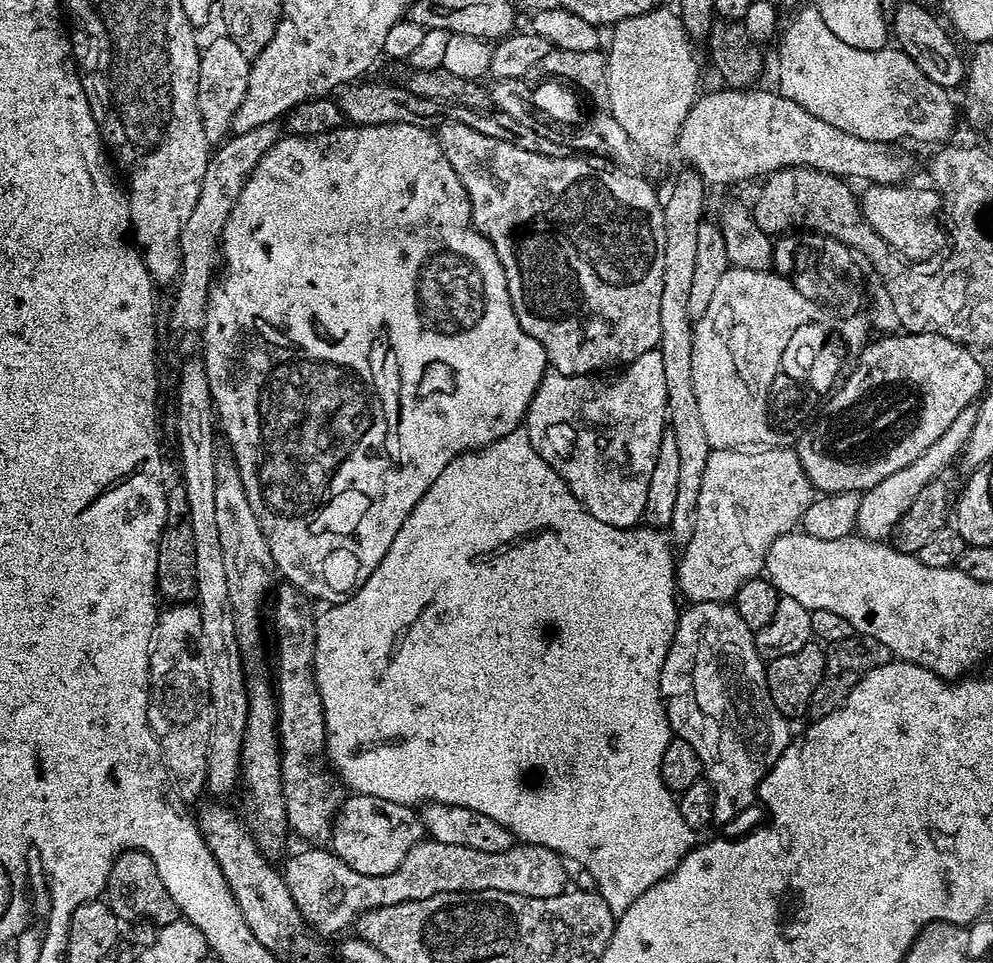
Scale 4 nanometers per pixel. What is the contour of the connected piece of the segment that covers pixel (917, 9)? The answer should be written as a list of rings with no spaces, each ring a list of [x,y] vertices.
[[[900,4],[896,13],[891,13],[890,32],[900,51],[916,63],[918,70],[922,70],[930,82],[938,82],[938,86],[955,90],[959,84],[961,87],[965,83],[966,60],[965,57],[964,60],[960,57],[960,52],[956,49],[957,41],[953,33],[946,27],[945,21],[937,16],[920,4]]]

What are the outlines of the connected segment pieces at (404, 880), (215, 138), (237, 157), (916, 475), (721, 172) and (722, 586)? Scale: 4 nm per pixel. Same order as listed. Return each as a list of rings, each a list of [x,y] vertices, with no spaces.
[[[425,838],[414,846],[414,850],[410,850],[410,854],[406,854],[406,858],[402,858],[402,866],[398,866],[398,870],[381,876],[367,876],[358,874],[358,870],[350,870],[350,866],[346,866],[346,862],[342,862],[342,858],[338,858],[335,852],[327,847],[308,846],[305,848],[308,848],[305,852],[300,852],[285,862],[282,875],[304,919],[324,938],[342,931],[347,924],[349,927],[356,917],[361,916],[366,910],[374,910],[382,906],[398,906],[402,902],[428,900],[434,894],[443,892],[498,890],[530,898],[554,898],[569,887],[568,872],[564,869],[566,867],[564,857],[559,852],[537,844],[516,842],[512,847],[501,852],[487,852],[486,850],[470,850],[470,846],[446,846],[446,842]]]
[[[221,34],[213,44],[203,45],[198,66],[198,114],[209,145],[219,145],[233,131],[232,120],[248,93],[251,69],[250,58],[227,35]]]
[[[267,123],[253,130],[237,133],[229,137],[209,157],[205,177],[202,178],[202,193],[195,204],[195,214],[182,226],[180,239],[180,274],[175,281],[176,297],[172,300],[172,318],[168,324],[176,338],[204,331],[204,319],[208,314],[208,296],[214,287],[218,269],[222,264],[222,236],[219,231],[208,232],[200,220],[216,220],[222,224],[229,217],[234,202],[241,194],[242,186],[248,181],[250,173],[261,158],[280,138],[277,123]]]
[[[975,407],[962,410],[962,414],[958,414],[958,418],[954,418],[954,422],[950,422],[946,434],[942,434],[942,438],[938,438],[938,442],[934,442],[934,446],[922,450],[922,454],[918,454],[918,458],[914,458],[914,462],[910,462],[910,466],[902,466],[902,470],[890,474],[890,478],[882,478],[882,482],[878,482],[878,486],[863,493],[856,519],[856,532],[868,540],[887,541],[895,532],[896,523],[900,521],[902,514],[906,514],[906,510],[910,510],[914,498],[918,498],[922,486],[926,486],[931,480],[943,477],[945,475],[943,472],[955,460],[957,463],[958,457],[963,453],[966,442],[970,438],[970,430],[974,430],[975,421]]]
[[[725,87],[724,92],[712,92],[709,96],[701,95],[696,103],[692,105],[690,114],[686,114],[686,122],[682,122],[682,130],[678,137],[678,152],[681,152],[686,159],[689,160],[691,171],[697,172],[703,180],[709,185],[712,184],[734,184],[738,180],[752,180],[755,176],[759,178],[767,178],[774,172],[779,172],[781,168],[811,168],[817,172],[828,172],[831,176],[841,178],[851,178],[856,180],[868,180],[869,185],[874,184],[894,184],[903,185],[904,180],[912,172],[912,156],[908,152],[903,152],[903,147],[897,146],[892,142],[882,140],[867,140],[866,138],[858,138],[854,134],[850,134],[846,130],[838,130],[838,126],[830,126],[830,122],[822,122],[822,118],[814,118],[814,114],[810,114],[810,110],[806,110],[802,106],[798,106],[798,102],[794,102],[790,98],[781,96],[779,91],[772,92],[756,92],[757,90],[745,90],[742,88]]]
[[[761,447],[759,450],[717,448],[709,451],[706,470],[702,470],[702,488],[698,490],[694,532],[682,545],[681,554],[674,564],[676,587],[685,601],[732,602],[746,582],[764,572],[764,560],[770,546],[779,536],[793,531],[803,521],[806,510],[817,498],[816,487],[810,482],[802,462],[791,447]]]

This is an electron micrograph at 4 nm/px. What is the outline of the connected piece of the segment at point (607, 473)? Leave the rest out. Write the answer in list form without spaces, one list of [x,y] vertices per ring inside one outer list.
[[[655,347],[646,354],[642,354],[634,362],[621,367],[615,374],[567,376],[555,370],[545,372],[542,382],[538,382],[538,390],[534,394],[534,398],[528,403],[528,415],[524,417],[523,427],[528,430],[528,437],[534,450],[538,450],[541,458],[563,478],[566,486],[570,486],[574,498],[578,498],[578,502],[582,502],[584,509],[590,514],[594,514],[594,518],[598,518],[598,522],[606,522],[606,526],[614,526],[615,528],[635,528],[641,523],[644,515],[646,490],[650,487],[650,474],[654,470],[654,458],[658,458],[658,446],[664,437],[667,419],[666,377],[662,371],[662,354],[659,347]]]

